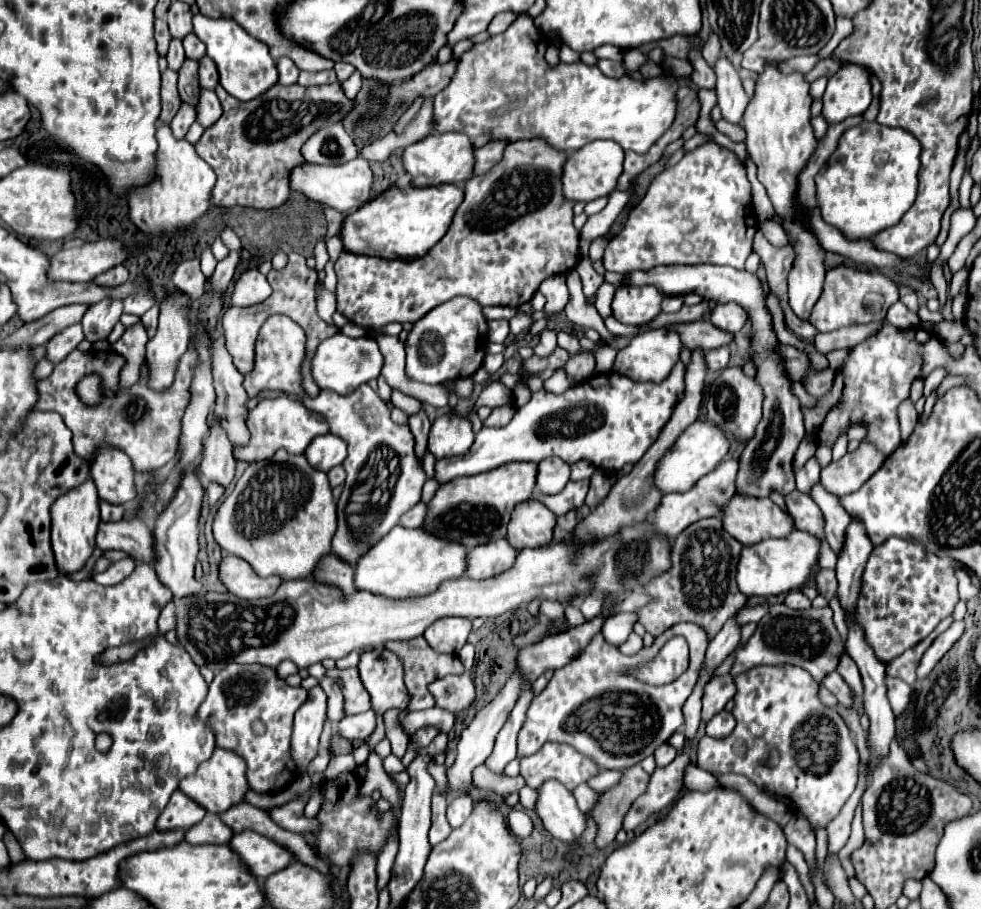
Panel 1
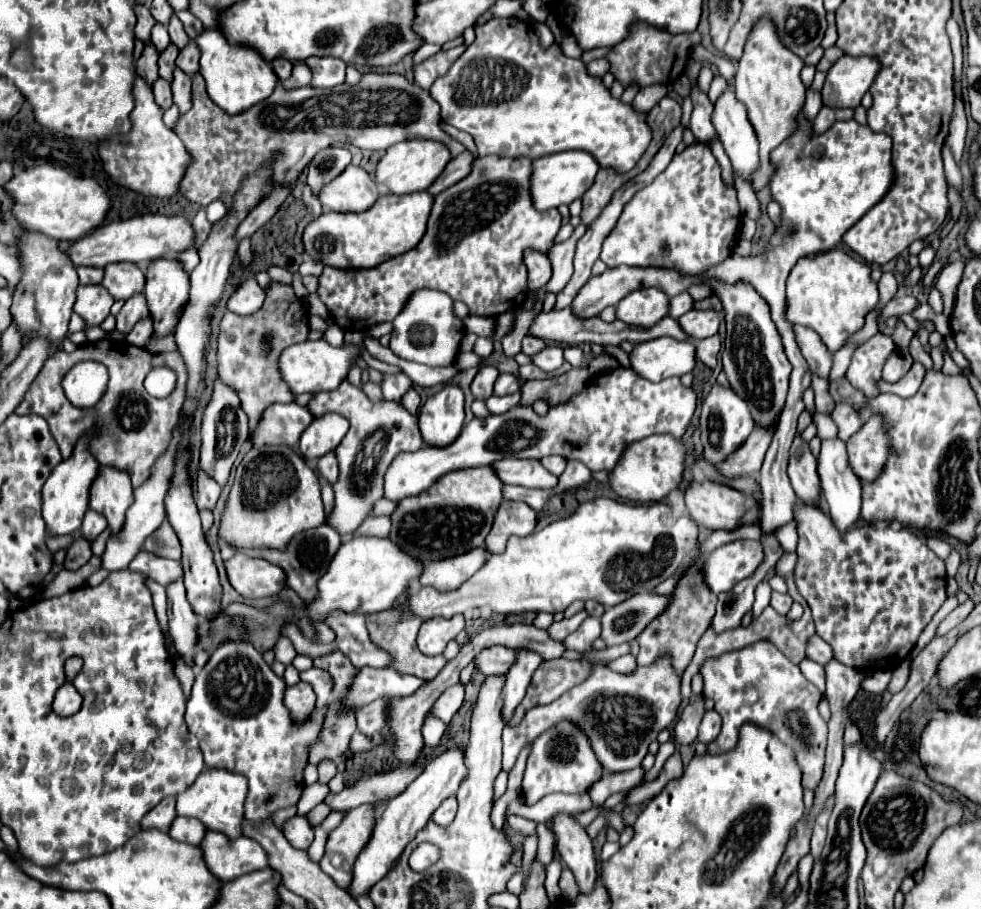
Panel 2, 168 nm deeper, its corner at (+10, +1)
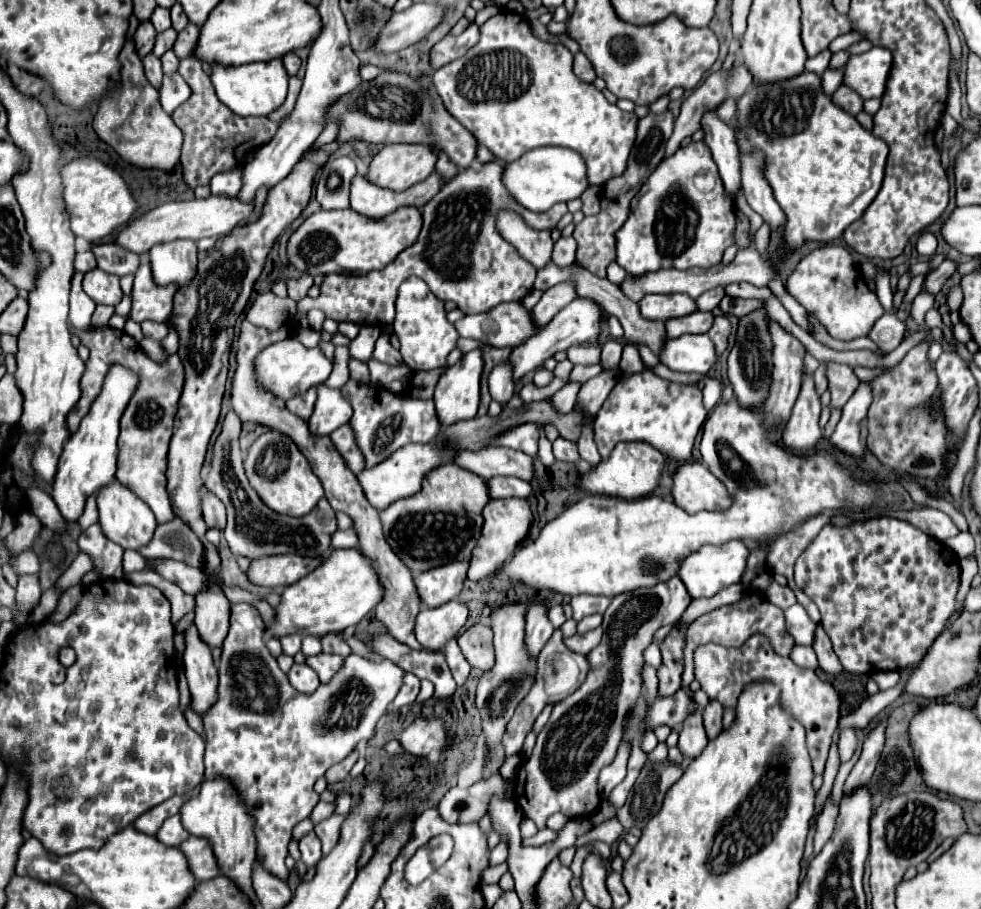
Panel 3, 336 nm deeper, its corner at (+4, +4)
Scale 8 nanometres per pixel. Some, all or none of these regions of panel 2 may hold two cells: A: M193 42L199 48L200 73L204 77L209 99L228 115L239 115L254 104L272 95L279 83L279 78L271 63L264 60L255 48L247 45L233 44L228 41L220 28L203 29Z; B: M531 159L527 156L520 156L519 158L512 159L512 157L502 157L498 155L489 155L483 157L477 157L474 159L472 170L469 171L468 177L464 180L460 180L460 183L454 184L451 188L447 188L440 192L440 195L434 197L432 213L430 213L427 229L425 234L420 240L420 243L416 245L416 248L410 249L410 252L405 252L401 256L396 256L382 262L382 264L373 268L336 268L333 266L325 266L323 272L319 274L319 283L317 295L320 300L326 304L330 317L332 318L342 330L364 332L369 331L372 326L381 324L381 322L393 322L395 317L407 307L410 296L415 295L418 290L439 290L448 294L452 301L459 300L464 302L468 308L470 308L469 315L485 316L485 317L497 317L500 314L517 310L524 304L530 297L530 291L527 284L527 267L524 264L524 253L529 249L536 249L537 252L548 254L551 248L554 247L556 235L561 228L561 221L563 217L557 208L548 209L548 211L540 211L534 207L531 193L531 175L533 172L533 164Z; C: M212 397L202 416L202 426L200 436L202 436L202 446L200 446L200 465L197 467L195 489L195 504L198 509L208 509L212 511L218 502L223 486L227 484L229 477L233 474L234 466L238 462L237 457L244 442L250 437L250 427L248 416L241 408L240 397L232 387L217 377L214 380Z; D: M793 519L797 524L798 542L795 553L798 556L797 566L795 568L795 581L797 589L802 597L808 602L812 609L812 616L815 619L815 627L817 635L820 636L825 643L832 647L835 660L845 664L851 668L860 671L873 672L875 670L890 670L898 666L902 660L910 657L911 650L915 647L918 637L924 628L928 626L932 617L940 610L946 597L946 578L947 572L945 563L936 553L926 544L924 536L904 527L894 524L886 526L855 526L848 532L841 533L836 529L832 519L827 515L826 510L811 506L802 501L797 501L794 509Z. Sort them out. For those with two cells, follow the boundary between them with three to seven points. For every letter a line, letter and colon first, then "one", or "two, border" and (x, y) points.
A: one
B: one
C: two, border (200, 464), (210, 475), (222, 487)
D: one

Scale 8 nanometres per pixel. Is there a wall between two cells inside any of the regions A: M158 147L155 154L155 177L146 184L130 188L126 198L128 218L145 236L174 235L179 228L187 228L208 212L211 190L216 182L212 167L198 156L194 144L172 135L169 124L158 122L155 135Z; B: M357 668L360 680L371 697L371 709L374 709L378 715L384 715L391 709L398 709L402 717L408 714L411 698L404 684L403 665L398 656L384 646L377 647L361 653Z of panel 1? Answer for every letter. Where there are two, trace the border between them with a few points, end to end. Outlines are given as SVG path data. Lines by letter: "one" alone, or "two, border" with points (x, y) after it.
A: one
B: one

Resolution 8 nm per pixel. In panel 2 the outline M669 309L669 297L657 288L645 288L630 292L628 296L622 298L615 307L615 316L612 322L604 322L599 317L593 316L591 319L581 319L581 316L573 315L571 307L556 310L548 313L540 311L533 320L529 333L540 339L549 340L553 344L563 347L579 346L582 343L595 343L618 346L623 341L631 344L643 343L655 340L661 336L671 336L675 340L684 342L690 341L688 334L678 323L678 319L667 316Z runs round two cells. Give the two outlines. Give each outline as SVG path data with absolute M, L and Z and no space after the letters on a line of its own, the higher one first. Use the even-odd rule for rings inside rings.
M657 288L630 292L615 307L616 319L625 324L649 328L668 314L669 297Z
M571 307L560 310L553 309L548 313L540 311L538 316L535 317L535 320L533 320L529 333L563 347L579 346L585 342L601 344L602 346L618 346L626 340L631 342L631 344L638 344L655 340L655 338L660 338L661 336L671 336L675 340L684 342L690 341L688 334L684 333L684 330L678 323L678 319L671 318L667 315L663 320L659 320L659 322L653 324L653 326L643 328L643 326L635 326L635 324L625 324L618 319L614 319L612 322L604 322L604 320L596 316L591 317L591 319L581 319L581 316L573 315Z

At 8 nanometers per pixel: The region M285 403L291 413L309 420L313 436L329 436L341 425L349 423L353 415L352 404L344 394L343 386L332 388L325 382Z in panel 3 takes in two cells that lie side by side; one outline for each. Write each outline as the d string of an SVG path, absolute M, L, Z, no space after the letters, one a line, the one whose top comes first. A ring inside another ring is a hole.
M324 382L315 389L317 397L309 429L313 436L329 436L341 425L350 422L353 407L343 392L343 386L332 388Z
M310 388L305 393L301 393L301 395L285 401L286 408L298 417L310 420L310 416L312 416L315 407L316 397L316 389Z

